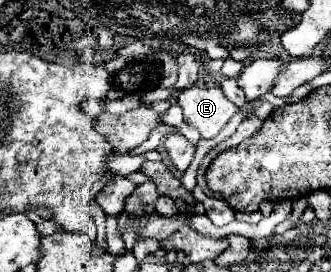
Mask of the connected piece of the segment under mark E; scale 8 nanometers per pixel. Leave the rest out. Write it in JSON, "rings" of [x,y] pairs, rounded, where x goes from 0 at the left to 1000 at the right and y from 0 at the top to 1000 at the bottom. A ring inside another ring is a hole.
{"rings":[[[653,301],[538,331],[532,382],[556,404],[556,449],[586,463],[604,507],[647,507],[713,412],[713,390],[671,346]]]}

